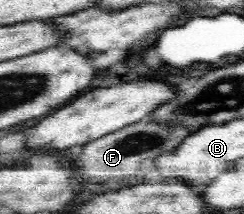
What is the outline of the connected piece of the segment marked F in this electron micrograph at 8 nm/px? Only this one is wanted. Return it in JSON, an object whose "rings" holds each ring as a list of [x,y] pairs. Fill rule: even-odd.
{"rings":[[[140,121],[138,124],[124,126],[116,132],[110,132],[110,136],[102,136],[94,140],[92,144],[86,142],[73,160],[73,168],[76,174],[82,174],[90,182],[106,184],[110,178],[124,178],[124,176],[136,176],[138,166],[142,160],[159,158],[162,154],[176,151],[178,146],[193,132],[190,129],[182,128],[182,125],[162,125],[150,121]]]}

